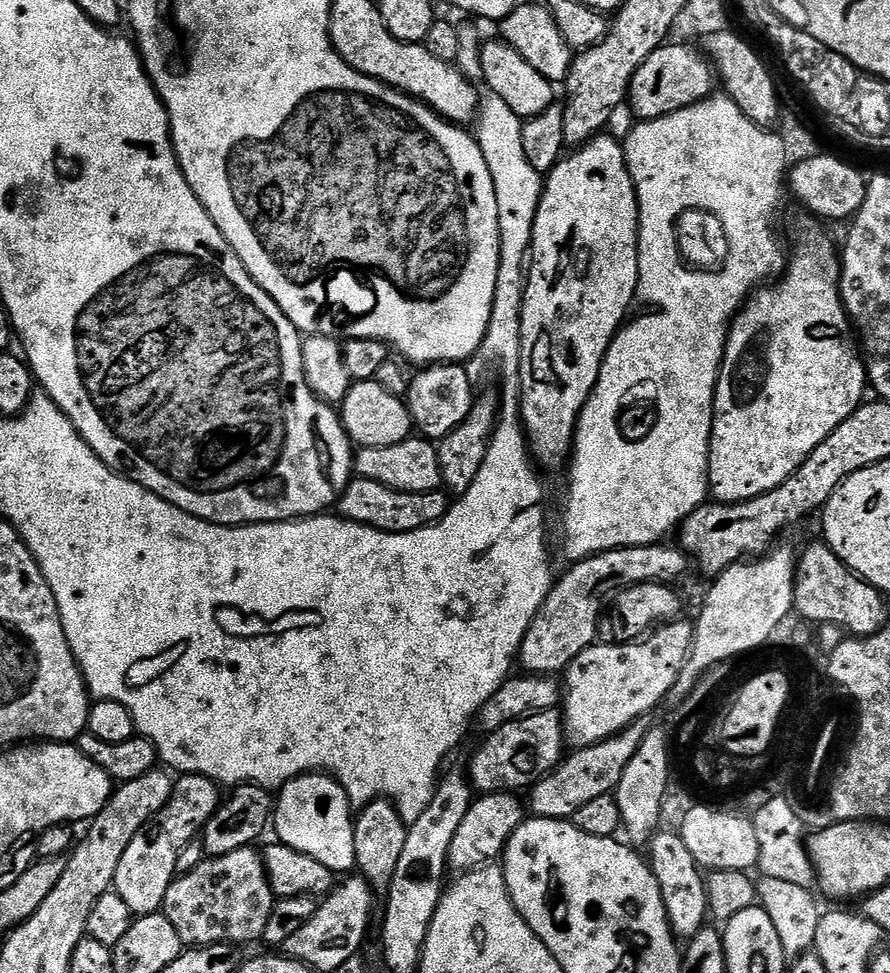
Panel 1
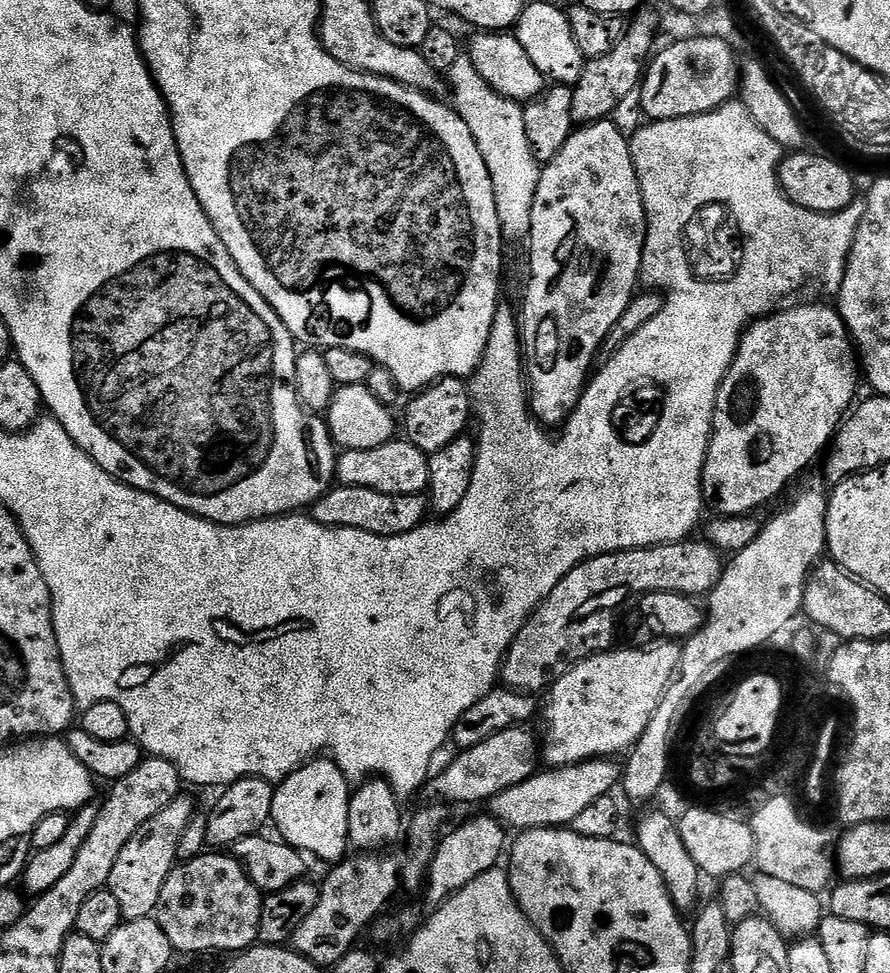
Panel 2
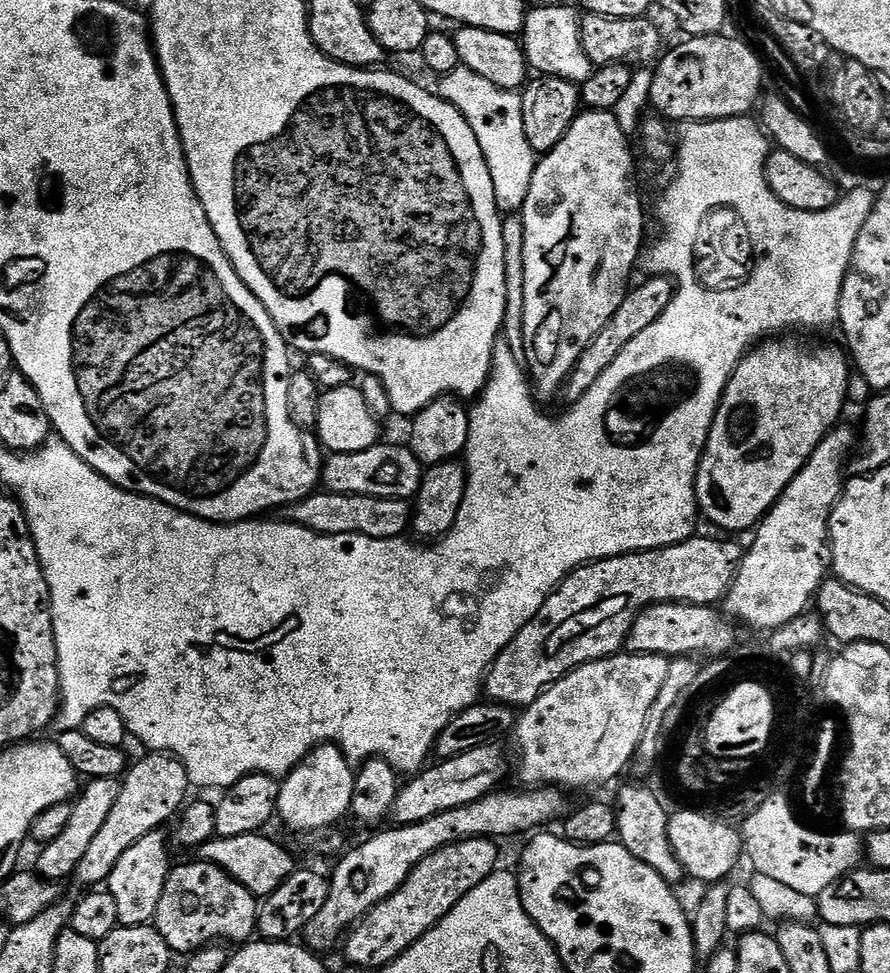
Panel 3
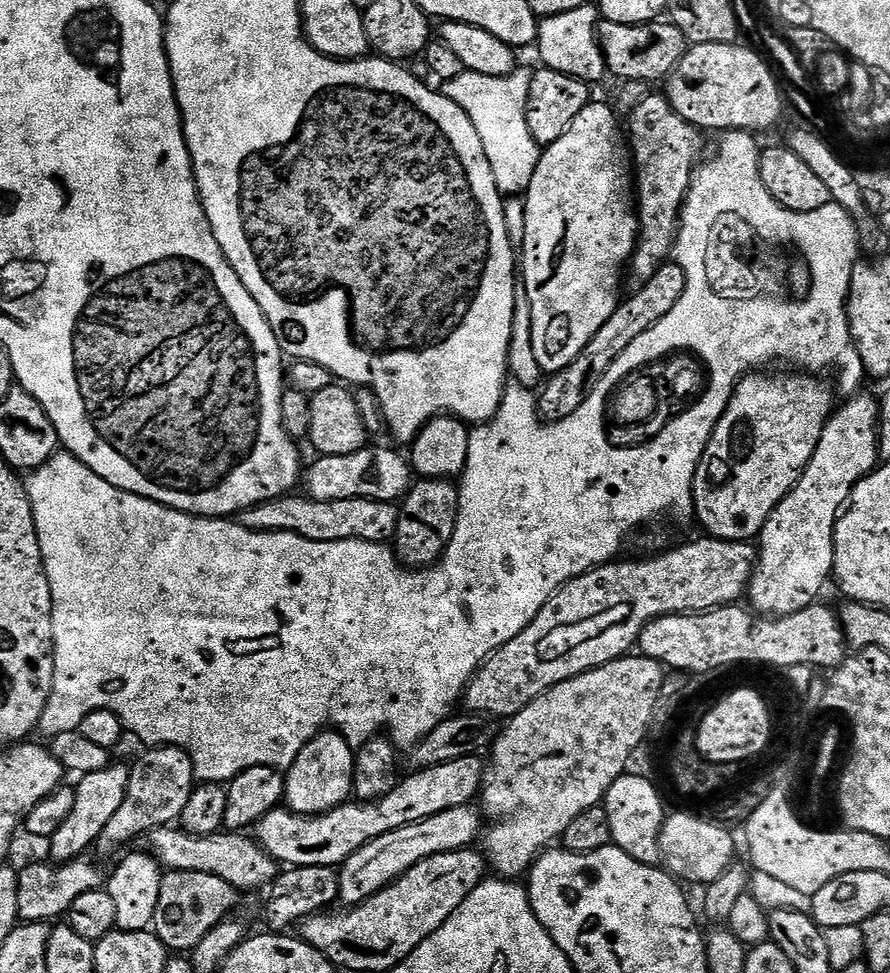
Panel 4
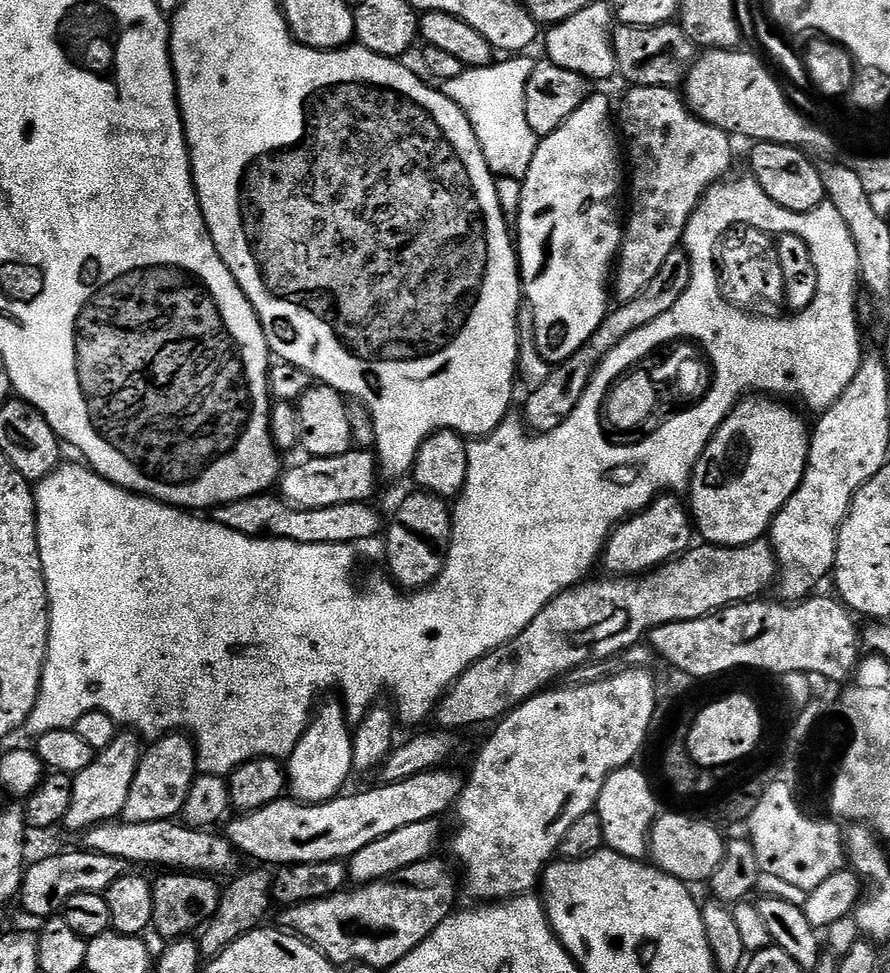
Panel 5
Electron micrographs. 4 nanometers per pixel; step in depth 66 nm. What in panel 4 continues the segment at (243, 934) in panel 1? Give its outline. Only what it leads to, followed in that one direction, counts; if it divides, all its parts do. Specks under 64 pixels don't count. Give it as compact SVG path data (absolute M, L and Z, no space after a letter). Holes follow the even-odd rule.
M165 871L162 878L162 890L158 890L158 906L154 910L151 931L156 933L156 937L163 942L164 947L176 954L191 953L194 946L214 926L218 926L227 916L233 915L237 911L236 902L240 899L239 893L230 882L222 882L222 878L214 878L214 874L202 874L201 872L170 872Z

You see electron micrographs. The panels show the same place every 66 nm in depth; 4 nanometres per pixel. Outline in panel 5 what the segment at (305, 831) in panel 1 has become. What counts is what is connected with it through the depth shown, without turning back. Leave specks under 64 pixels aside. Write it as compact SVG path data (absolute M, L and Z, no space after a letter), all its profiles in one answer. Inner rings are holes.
M339 699L328 700L315 709L308 729L302 734L286 761L286 788L291 799L302 804L324 804L345 791L348 775L353 775L350 721ZM325 703L325 704L324 704ZM324 704L324 705L323 705ZM321 707L321 708L320 708ZM349 727L349 728L348 728Z

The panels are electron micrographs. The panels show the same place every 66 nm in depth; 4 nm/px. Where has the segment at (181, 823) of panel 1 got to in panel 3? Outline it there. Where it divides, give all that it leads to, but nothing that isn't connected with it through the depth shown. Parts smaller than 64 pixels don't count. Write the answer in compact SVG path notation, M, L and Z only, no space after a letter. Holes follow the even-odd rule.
M157 830L146 834L146 838L138 838L138 842L134 842L134 846L130 846L130 850L118 858L118 866L114 866L108 875L106 890L114 898L120 926L151 925L155 921L158 898L162 898L162 886L166 886L170 871L168 840L164 834Z

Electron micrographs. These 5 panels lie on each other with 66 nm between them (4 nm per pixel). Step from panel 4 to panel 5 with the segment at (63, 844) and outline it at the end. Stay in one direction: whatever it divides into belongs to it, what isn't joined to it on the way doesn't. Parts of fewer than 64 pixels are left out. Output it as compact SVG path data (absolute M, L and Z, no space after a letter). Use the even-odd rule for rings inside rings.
M131 730L121 731L114 738L114 742L106 746L106 750L97 752L90 766L72 777L70 810L66 810L63 827L83 834L95 824L106 824L123 817L126 798L130 795L130 782L134 782L141 755L141 737Z

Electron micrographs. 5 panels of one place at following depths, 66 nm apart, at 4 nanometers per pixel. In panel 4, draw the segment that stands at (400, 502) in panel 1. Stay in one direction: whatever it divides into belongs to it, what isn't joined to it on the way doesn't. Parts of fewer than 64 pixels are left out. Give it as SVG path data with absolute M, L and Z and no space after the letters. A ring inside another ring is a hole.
M289 494L250 506L239 513L238 522L255 532L293 532L311 540L369 540L379 544L396 535L400 509L390 500L370 498L338 498L314 500L307 494Z

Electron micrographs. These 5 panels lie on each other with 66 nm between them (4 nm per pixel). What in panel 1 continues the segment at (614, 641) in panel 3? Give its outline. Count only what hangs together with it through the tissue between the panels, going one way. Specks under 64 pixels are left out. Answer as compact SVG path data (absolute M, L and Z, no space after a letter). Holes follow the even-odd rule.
M668 542L659 544L643 544L637 548L618 548L614 552L599 552L597 556L588 556L584 560L577 560L571 565L572 569L564 577L557 579L548 592L546 602L538 610L534 622L530 622L530 630L526 630L524 641L520 647L518 664L525 673L537 676L551 676L563 673L582 654L582 650L592 647L597 643L600 636L600 621L604 608L604 599L611 597L617 590L623 590L632 584L655 584L675 585L675 580L680 580L688 572L690 557L683 548L673 546Z

